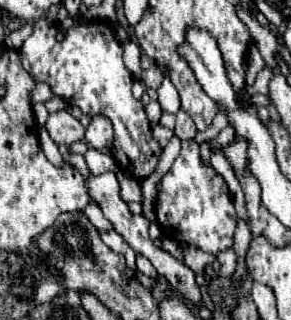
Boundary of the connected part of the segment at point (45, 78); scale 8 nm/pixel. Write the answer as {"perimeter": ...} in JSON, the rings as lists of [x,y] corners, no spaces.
{"perimeter":[[[45,18],[33,24],[31,36],[23,42],[19,58],[23,68],[33,80],[47,82],[55,96],[67,100],[71,106],[79,106],[87,116],[105,116],[113,124],[115,160],[125,164],[125,170],[137,180],[149,176],[161,156],[159,144],[153,140],[152,128],[147,122],[143,104],[131,96],[131,74],[123,66],[123,46],[117,42],[109,24],[93,22],[69,28],[63,42],[57,42],[59,24],[47,24]]]}

